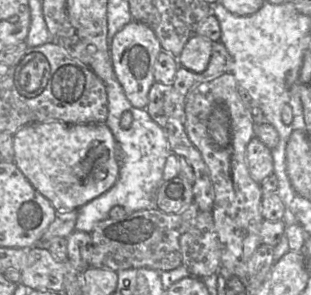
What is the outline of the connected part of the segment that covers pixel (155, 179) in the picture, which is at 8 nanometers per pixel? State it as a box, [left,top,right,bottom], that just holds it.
[75,76,173,233]

